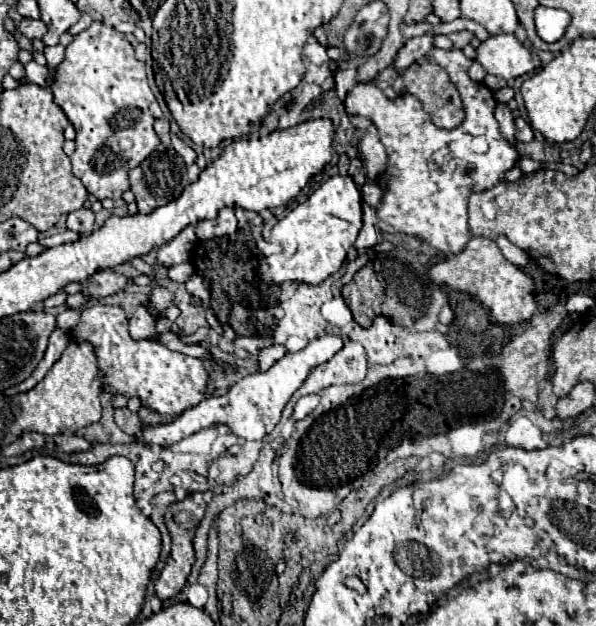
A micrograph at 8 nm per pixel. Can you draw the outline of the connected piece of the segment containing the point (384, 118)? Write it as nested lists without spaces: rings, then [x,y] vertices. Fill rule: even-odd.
[[[430,49],[428,59],[446,69],[450,81],[456,85],[456,89],[462,95],[466,117],[464,117],[464,123],[458,125],[456,129],[450,129],[450,131],[438,129],[422,111],[420,101],[412,94],[404,93],[398,95],[394,101],[390,101],[372,83],[358,83],[347,94],[344,105],[348,115],[364,115],[376,125],[378,139],[382,141],[388,153],[386,173],[378,177],[378,185],[384,189],[384,203],[378,207],[378,227],[384,233],[404,233],[404,235],[418,237],[422,241],[428,241],[434,249],[442,253],[458,255],[464,251],[466,243],[470,241],[468,211],[466,211],[470,193],[486,191],[486,189],[492,189],[496,183],[500,183],[504,179],[504,173],[516,165],[518,153],[502,137],[498,129],[498,123],[494,119],[494,107],[497,105],[494,93],[484,83],[476,83],[468,77],[468,67],[472,65],[472,61],[466,59],[460,49],[450,49],[450,51]]]

